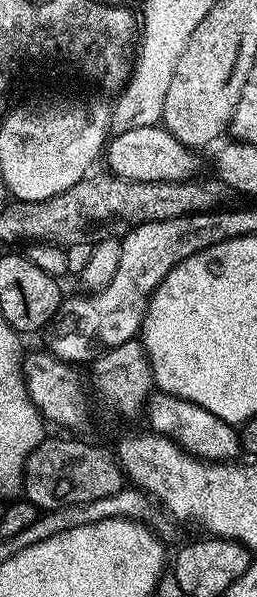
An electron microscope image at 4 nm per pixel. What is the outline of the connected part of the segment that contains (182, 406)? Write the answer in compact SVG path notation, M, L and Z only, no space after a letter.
M154 390L149 393L148 399L143 405L143 413L149 419L148 427L175 441L185 452L197 456L201 460L214 462L229 462L234 459L233 455L241 452L241 437L238 429L228 424L223 418L215 418L211 410L203 410L195 402L187 402L187 398L179 398L170 392Z

